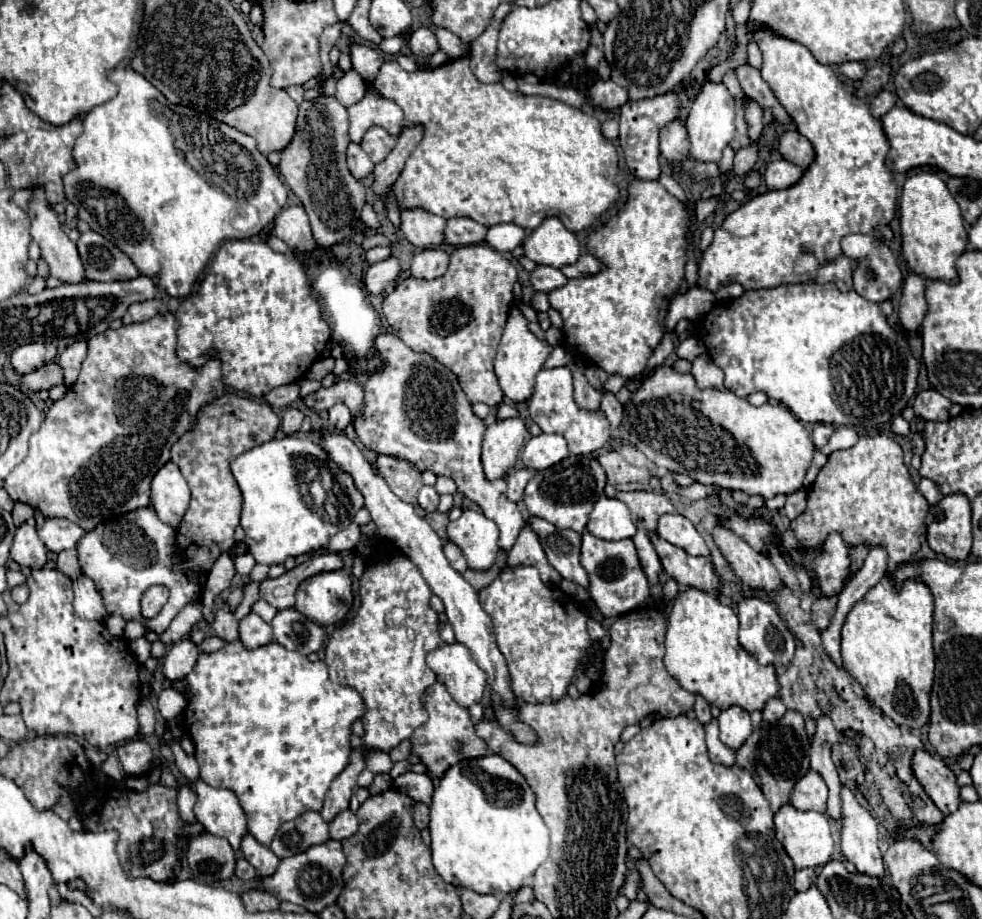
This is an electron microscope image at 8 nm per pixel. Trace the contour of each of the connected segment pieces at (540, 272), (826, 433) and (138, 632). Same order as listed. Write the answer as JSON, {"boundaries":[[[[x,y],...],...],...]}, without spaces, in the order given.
{"boundaries":[[[[540,265],[536,271],[530,273],[530,283],[536,291],[542,291],[542,293],[550,293],[554,289],[560,289],[564,287],[568,281],[568,277],[556,269],[556,267],[544,267]]],[[[814,423],[812,425],[812,439],[818,449],[822,449],[828,443],[832,433],[834,433],[834,425],[828,425],[828,423]]],[[[128,621],[126,623],[126,637],[130,641],[134,641],[138,637],[144,637],[144,633],[146,633],[146,629],[142,627],[142,623],[138,623],[138,621]]]]}

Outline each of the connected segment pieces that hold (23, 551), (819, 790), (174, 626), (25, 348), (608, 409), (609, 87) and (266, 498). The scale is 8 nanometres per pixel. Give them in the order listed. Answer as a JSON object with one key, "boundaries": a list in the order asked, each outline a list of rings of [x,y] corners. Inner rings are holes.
{"boundaries":[[[[22,523],[18,527],[16,537],[14,537],[14,545],[10,551],[10,559],[16,561],[18,565],[30,567],[30,569],[42,569],[46,565],[46,561],[48,561],[46,547],[38,539],[34,525]]],[[[808,771],[792,789],[790,793],[790,803],[798,807],[800,811],[826,811],[826,797],[828,797],[828,787],[822,779],[820,773]]],[[[188,605],[172,623],[170,623],[170,627],[160,635],[160,641],[164,643],[164,645],[170,645],[170,643],[176,643],[176,641],[180,641],[186,633],[190,633],[190,629],[194,627],[194,623],[202,617],[200,615],[200,605]]],[[[42,343],[22,345],[10,355],[10,363],[14,371],[18,371],[20,375],[26,375],[44,365],[44,353],[46,353],[46,347]]],[[[604,393],[602,395],[600,409],[606,413],[606,417],[610,419],[612,427],[620,425],[620,421],[622,421],[622,403],[618,401],[618,397],[614,393]]],[[[600,79],[590,89],[590,105],[594,109],[616,109],[626,101],[628,101],[628,91],[620,85],[616,87],[612,79],[606,79],[606,81]],[[616,95],[618,95],[618,103],[616,103]]],[[[294,435],[272,439],[256,449],[242,453],[238,459],[232,461],[232,473],[244,495],[242,517],[240,517],[240,525],[246,531],[244,541],[248,545],[248,551],[254,555],[254,559],[264,565],[278,565],[278,563],[284,563],[288,557],[298,557],[312,549],[324,547],[330,541],[330,537],[346,529],[352,523],[356,511],[364,507],[362,493],[356,489],[354,481],[340,471],[338,473],[340,491],[336,493],[332,515],[328,513],[318,515],[316,511],[312,511],[302,501],[300,489],[298,489],[298,477],[296,477],[296,465],[294,465],[296,457],[306,457],[318,463],[324,461],[328,465],[322,449],[314,441],[300,439]]]]}

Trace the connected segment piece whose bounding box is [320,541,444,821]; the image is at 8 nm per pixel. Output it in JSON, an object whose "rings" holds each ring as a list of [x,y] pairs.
{"rings":[[[384,541],[380,543],[372,543],[372,557],[366,559],[366,569],[364,575],[360,579],[360,607],[358,607],[358,617],[354,617],[350,623],[342,623],[334,629],[334,633],[328,639],[326,645],[326,659],[324,663],[328,665],[328,675],[334,683],[344,685],[344,687],[352,687],[360,693],[364,705],[366,705],[366,713],[362,715],[362,725],[364,725],[364,735],[362,735],[362,747],[350,751],[350,761],[346,765],[346,769],[330,783],[330,789],[326,791],[324,797],[324,807],[320,811],[320,815],[326,821],[332,821],[340,811],[344,811],[348,807],[350,797],[356,793],[358,785],[356,785],[356,777],[360,775],[360,771],[366,769],[366,751],[390,751],[394,749],[398,743],[402,743],[404,739],[410,739],[414,729],[420,727],[426,719],[428,719],[428,711],[424,709],[422,703],[422,695],[426,693],[426,689],[430,685],[436,683],[436,679],[430,679],[430,667],[426,665],[426,653],[438,649],[440,645],[444,645],[444,641],[440,639],[440,621],[438,621],[438,613],[430,607],[430,587],[424,581],[424,577],[420,575],[418,567],[398,549],[388,549],[388,545]]]}

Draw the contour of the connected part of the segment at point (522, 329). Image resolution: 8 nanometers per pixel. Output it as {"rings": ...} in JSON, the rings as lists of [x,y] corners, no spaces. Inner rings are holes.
{"rings":[[[514,301],[508,313],[508,321],[504,325],[504,333],[502,339],[498,343],[498,351],[496,351],[496,359],[494,359],[494,371],[498,375],[500,387],[504,391],[504,395],[512,401],[512,403],[522,403],[528,401],[530,395],[534,393],[534,379],[536,373],[542,369],[546,357],[550,353],[550,345],[540,341],[530,329],[528,329],[528,319],[522,315],[520,311],[520,301]]]}

